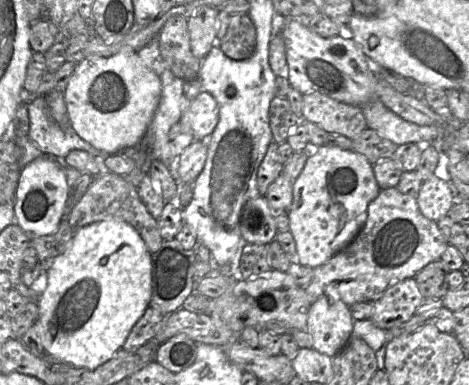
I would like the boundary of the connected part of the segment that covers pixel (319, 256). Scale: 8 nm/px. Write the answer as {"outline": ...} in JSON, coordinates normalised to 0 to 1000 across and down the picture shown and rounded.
{"outline":[[[701,379],[659,387],[652,397],[657,413],[623,483],[614,600],[631,636],[629,675],[672,699],[753,626],[778,584],[785,532],[812,491],[795,429],[765,397]]]}

